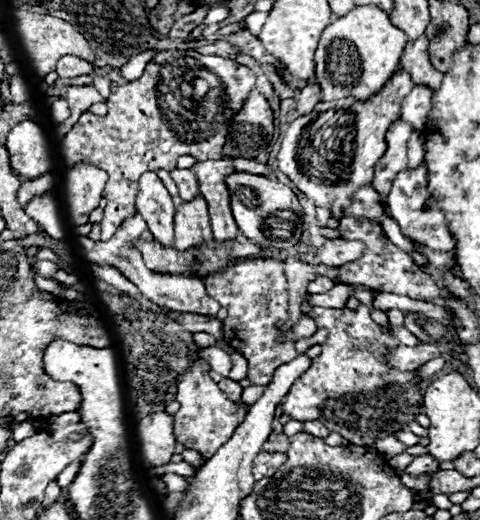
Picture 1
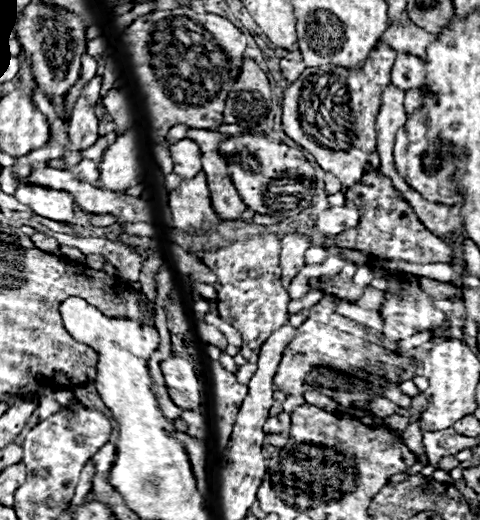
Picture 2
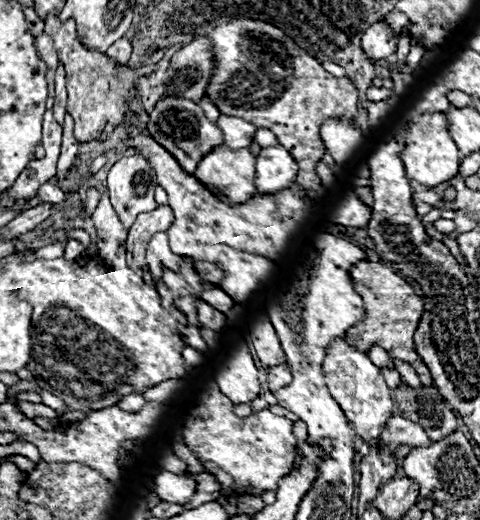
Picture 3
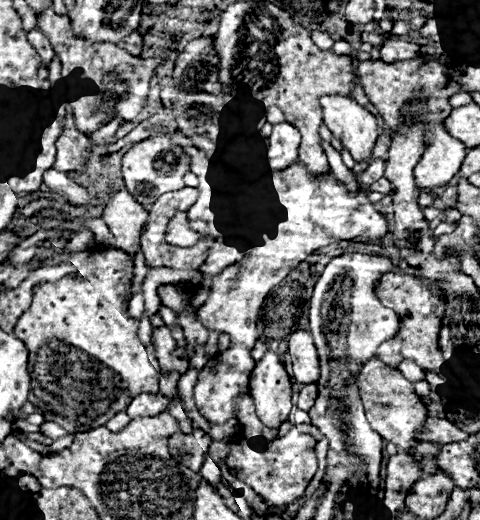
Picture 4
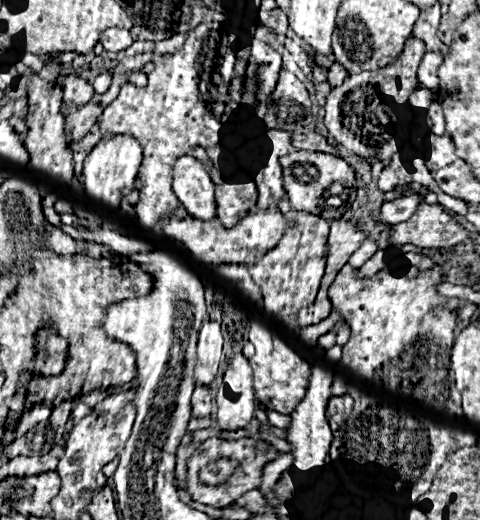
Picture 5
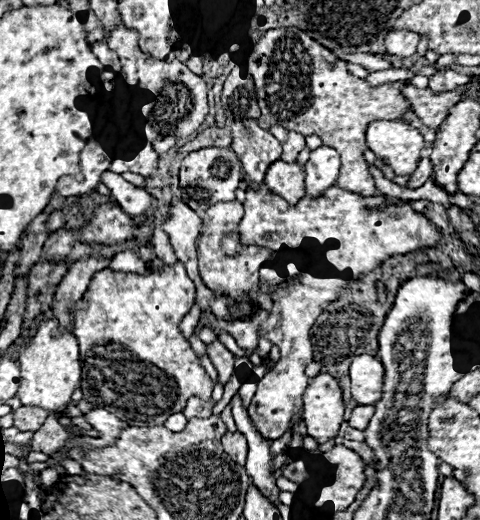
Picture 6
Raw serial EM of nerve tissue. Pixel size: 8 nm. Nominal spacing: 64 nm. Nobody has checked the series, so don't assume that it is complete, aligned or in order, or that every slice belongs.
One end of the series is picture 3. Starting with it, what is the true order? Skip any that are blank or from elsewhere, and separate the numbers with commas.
3, 4, 6, 5, 1, 2

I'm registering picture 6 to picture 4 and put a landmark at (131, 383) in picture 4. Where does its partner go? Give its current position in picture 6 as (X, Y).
(185, 384)

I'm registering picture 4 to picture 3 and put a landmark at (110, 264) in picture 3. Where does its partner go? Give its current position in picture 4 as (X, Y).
(124, 247)

